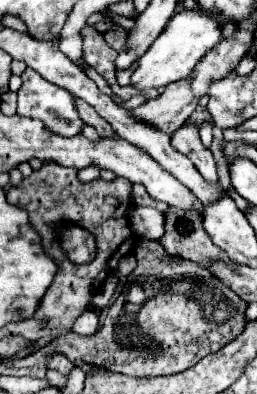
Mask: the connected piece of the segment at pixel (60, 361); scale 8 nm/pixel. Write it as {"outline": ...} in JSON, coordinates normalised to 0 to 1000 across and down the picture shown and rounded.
{"outline":[[[210,904],[195,919],[187,919],[187,934],[210,934],[210,939],[226,939],[241,954],[257,954],[265,959],[265,949],[296,934],[257,904]]]}

